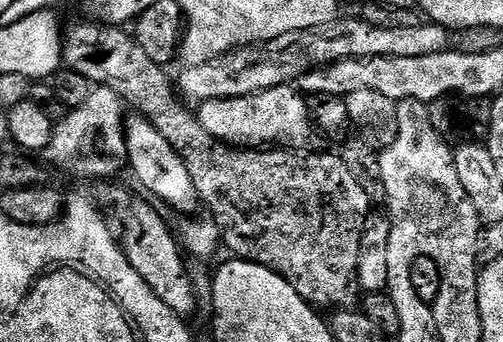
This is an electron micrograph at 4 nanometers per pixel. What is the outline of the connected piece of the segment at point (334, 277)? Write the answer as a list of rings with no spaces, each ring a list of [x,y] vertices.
[[[99,20],[91,21],[67,27],[63,65],[74,72],[82,72],[82,76],[96,86],[118,92],[125,103],[132,105],[133,102],[137,106],[135,109],[152,122],[167,143],[173,145],[193,178],[197,199],[208,205],[213,214],[209,215],[220,227],[223,245],[229,246],[237,259],[256,262],[280,274],[313,308],[332,312],[337,308],[355,307],[362,294],[358,256],[362,252],[362,232],[370,213],[370,203],[366,192],[362,192],[362,184],[350,176],[350,168],[346,168],[339,153],[308,154],[312,152],[297,152],[291,148],[233,148],[218,141],[202,128],[199,117],[183,106],[185,103],[178,97],[173,79],[172,82],[168,79],[169,71],[154,64],[135,37],[124,31],[127,29]]]

